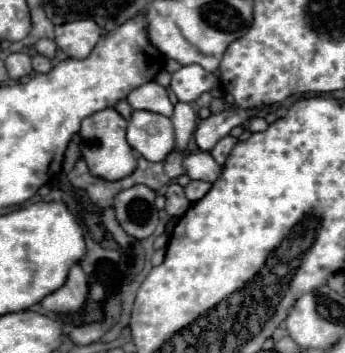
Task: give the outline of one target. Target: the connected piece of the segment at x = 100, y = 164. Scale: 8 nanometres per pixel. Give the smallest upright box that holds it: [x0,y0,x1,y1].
[79,108,137,180]

